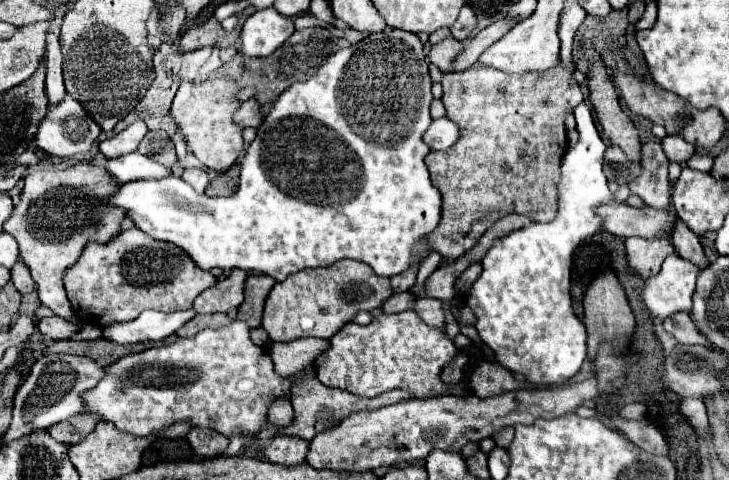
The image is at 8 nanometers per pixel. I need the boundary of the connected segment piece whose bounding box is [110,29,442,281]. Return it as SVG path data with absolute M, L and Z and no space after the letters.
M386 29L386 31L380 31L380 33L372 33L366 39L362 39L360 43L350 45L350 47L334 53L318 69L318 73L312 79L302 81L302 83L294 83L290 89L286 89L274 101L272 111L266 115L264 123L258 127L256 139L250 143L246 155L240 159L240 165L246 167L246 169L242 169L242 173L240 173L240 187L234 195L230 195L230 197L198 195L198 193L194 193L194 189L186 181L182 181L176 175L168 175L168 177L162 177L162 179L140 179L140 181L124 183L110 197L110 205L120 207L126 213L126 217L130 217L134 221L134 225L138 229L142 229L144 233L148 233L150 237L174 243L180 249L184 249L192 259L196 259L196 265L200 265L206 271L210 271L212 267L220 267L224 271L246 269L246 271L268 275L276 281L284 281L288 275L298 273L302 269L328 267L328 265L332 265L340 259L356 259L356 261L370 265L376 275L394 277L398 273L404 273L412 265L422 263L430 255L432 247L428 245L430 243L428 235L438 227L440 215L442 215L442 195L432 185L430 175L426 171L426 163L424 163L424 157L430 151L430 147L422 139L422 135L426 133L426 129L432 123L432 117L430 117L430 103L432 103L430 87L432 87L432 81L430 81L430 73L428 73L426 55L424 55L424 45L414 33L402 31L402 29Z

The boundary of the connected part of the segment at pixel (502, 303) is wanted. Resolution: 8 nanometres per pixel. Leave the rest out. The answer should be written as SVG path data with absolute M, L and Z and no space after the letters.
M580 103L578 107L574 107L574 115L576 115L576 123L578 123L576 129L578 129L580 139L578 139L578 143L576 143L574 147L570 147L570 149L566 151L566 155L564 155L564 159L562 159L562 179L560 179L560 183L558 183L558 215L556 215L556 219L550 221L550 223L532 223L532 225L526 225L524 229L512 231L512 233L500 237L498 241L494 241L492 247L488 249L488 253L482 257L482 267L484 267L484 269L482 269L480 277L474 281L474 285L472 285L470 293L468 293L468 299L464 299L464 303L466 303L466 305L472 309L472 313L476 315L476 325L474 325L474 327L476 327L476 331L478 331L480 339L494 351L496 361L498 361L504 369L508 369L508 371L512 371L512 373L522 373L522 375L524 375L530 383L534 383L534 385L564 385L564 383L568 383L568 381L580 371L580 367L582 367L582 363L584 363L584 359L586 359L586 327L584 327L584 323L582 323L582 321L576 317L576 313L574 313L570 294L573 256L578 245L581 245L586 240L590 242L592 235L594 235L596 231L602 229L602 227L600 227L600 217L596 215L596 207L602 205L602 203L606 203L608 199L614 199L614 195L610 193L610 189L608 189L608 185L606 185L606 175L604 175L604 171L602 171L606 145L604 145L604 141L602 141L600 135L598 135L598 129L596 129L596 125L594 125L594 119L592 119L592 113L590 113L588 105L586 105L586 103Z

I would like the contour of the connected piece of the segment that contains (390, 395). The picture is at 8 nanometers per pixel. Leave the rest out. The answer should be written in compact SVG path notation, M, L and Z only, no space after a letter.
M316 377L308 379L308 381L302 381L300 385L296 385L296 389L292 389L292 407L294 407L294 419L288 427L280 429L282 435L288 435L288 437L300 437L304 441L310 441L316 433L320 431L326 431L326 429L332 429L336 427L344 417L356 413L356 411L372 411L372 409L378 409L378 407L384 407L384 405L392 405L400 403L400 401L408 401L412 399L412 393L404 391L404 389L396 389L396 391L388 391L384 395L378 395L378 397L358 397L358 395L352 395L348 391L342 391L342 389L332 389L332 387L326 387L322 385Z

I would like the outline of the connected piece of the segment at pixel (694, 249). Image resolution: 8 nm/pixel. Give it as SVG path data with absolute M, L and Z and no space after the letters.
M678 219L674 221L670 239L672 239L678 255L682 255L684 259L688 259L692 263L698 263L700 269L704 269L708 265L708 259L706 259L706 255L702 251L702 245L700 245L698 235L692 229L688 229L684 225L684 221L678 221Z

